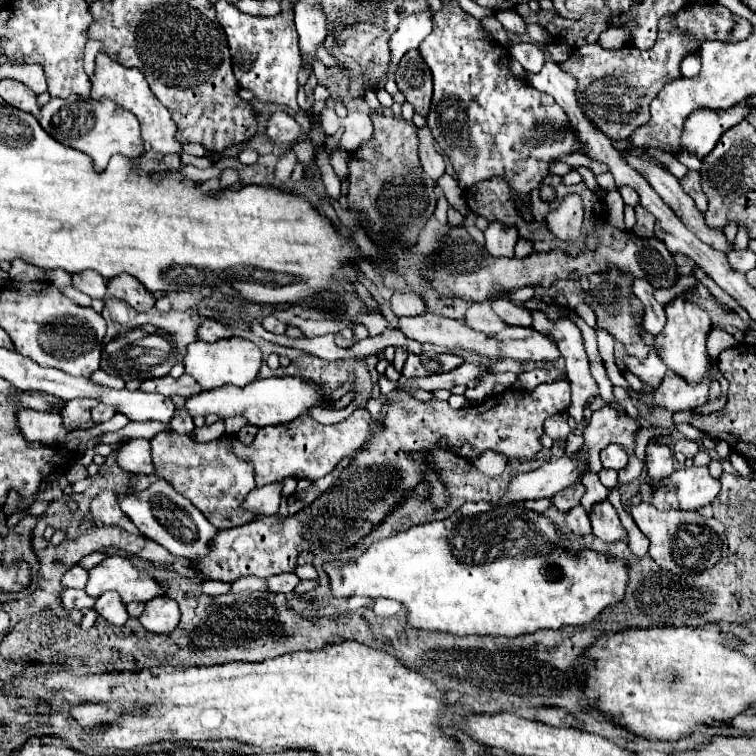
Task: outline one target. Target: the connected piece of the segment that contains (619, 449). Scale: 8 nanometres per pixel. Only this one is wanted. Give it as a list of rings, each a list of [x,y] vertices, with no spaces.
[[[608,445],[606,449],[600,451],[600,461],[602,461],[602,467],[604,469],[614,469],[614,471],[620,471],[626,467],[628,463],[628,455],[624,451],[622,445]]]

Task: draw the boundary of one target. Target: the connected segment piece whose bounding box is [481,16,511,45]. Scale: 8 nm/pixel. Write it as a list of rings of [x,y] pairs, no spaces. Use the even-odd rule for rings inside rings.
[[[495,16],[485,17],[481,21],[484,29],[490,33],[496,42],[501,45],[505,45],[506,42],[509,42],[510,44],[510,37],[507,36],[506,30]]]

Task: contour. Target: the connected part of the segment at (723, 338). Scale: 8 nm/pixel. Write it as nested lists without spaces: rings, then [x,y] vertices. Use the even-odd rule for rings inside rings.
[[[712,327],[712,329],[710,329],[710,333],[708,333],[708,337],[706,337],[708,355],[710,355],[712,359],[716,359],[724,349],[732,347],[734,343],[736,343],[736,341],[734,341],[734,337],[732,337],[732,335],[728,335],[726,331],[718,329],[718,327]]]

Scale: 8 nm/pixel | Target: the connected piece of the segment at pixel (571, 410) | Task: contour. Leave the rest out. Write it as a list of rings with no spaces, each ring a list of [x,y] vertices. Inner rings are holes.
[[[536,311],[534,315],[534,329],[540,331],[540,333],[546,333],[550,337],[554,337],[562,357],[566,359],[566,375],[568,375],[568,381],[572,385],[572,403],[568,407],[568,415],[576,421],[576,423],[582,423],[584,419],[584,407],[588,405],[588,401],[592,401],[598,393],[598,385],[596,381],[592,379],[590,375],[590,363],[588,363],[588,355],[584,351],[584,343],[582,343],[582,335],[580,335],[580,329],[564,315],[564,317],[558,317],[558,321],[552,321],[546,317],[546,313],[542,311]]]

